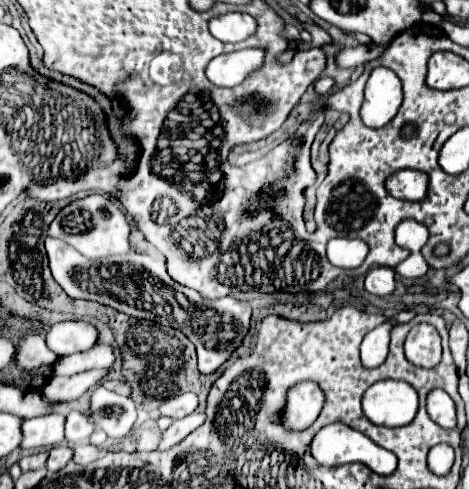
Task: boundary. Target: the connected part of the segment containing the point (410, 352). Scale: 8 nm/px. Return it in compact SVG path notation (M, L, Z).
M416 325L408 333L408 339L404 343L404 355L412 365L426 369L436 367L441 353L441 337L432 325Z

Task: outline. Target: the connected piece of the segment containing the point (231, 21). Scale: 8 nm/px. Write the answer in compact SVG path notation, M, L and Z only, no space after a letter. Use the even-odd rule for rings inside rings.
M232 11L210 19L210 33L222 43L238 43L256 33L256 19L248 13Z

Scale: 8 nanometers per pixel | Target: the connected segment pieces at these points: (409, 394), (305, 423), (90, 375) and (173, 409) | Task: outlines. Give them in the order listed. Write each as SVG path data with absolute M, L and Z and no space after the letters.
M384 379L374 383L362 399L366 417L384 427L404 427L418 411L418 393L406 381Z
M302 381L294 385L288 391L288 401L282 417L284 427L294 431L308 429L320 415L324 399L326 399L324 391L312 381Z
M94 369L74 377L54 377L42 387L42 393L50 403L70 403L106 379L106 373L108 369Z
M188 393L180 396L173 396L168 398L168 403L164 405L164 415L170 415L174 419L178 417L184 417L184 415L190 415L192 411L196 411L198 407L198 399L193 393Z

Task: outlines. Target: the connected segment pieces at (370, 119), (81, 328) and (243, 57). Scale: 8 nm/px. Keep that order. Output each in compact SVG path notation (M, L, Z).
M376 67L364 87L362 121L368 127L384 127L398 113L402 103L402 83L386 67Z
M62 321L52 325L46 335L46 345L58 357L86 351L94 347L98 331L86 321Z
M244 49L228 55L218 55L210 61L206 75L214 85L240 85L248 75L252 75L264 65L264 55L264 49Z

